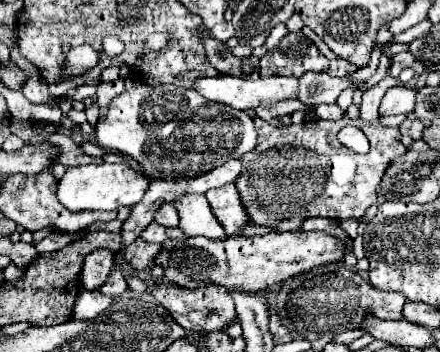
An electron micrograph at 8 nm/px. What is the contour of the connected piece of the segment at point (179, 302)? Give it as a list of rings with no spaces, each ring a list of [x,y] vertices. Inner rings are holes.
[[[161,283],[151,289],[151,295],[155,297],[157,303],[161,303],[173,315],[175,321],[179,321],[179,325],[191,331],[217,331],[223,325],[231,323],[237,315],[231,295],[217,285],[207,285],[203,289],[183,289],[169,283]]]

